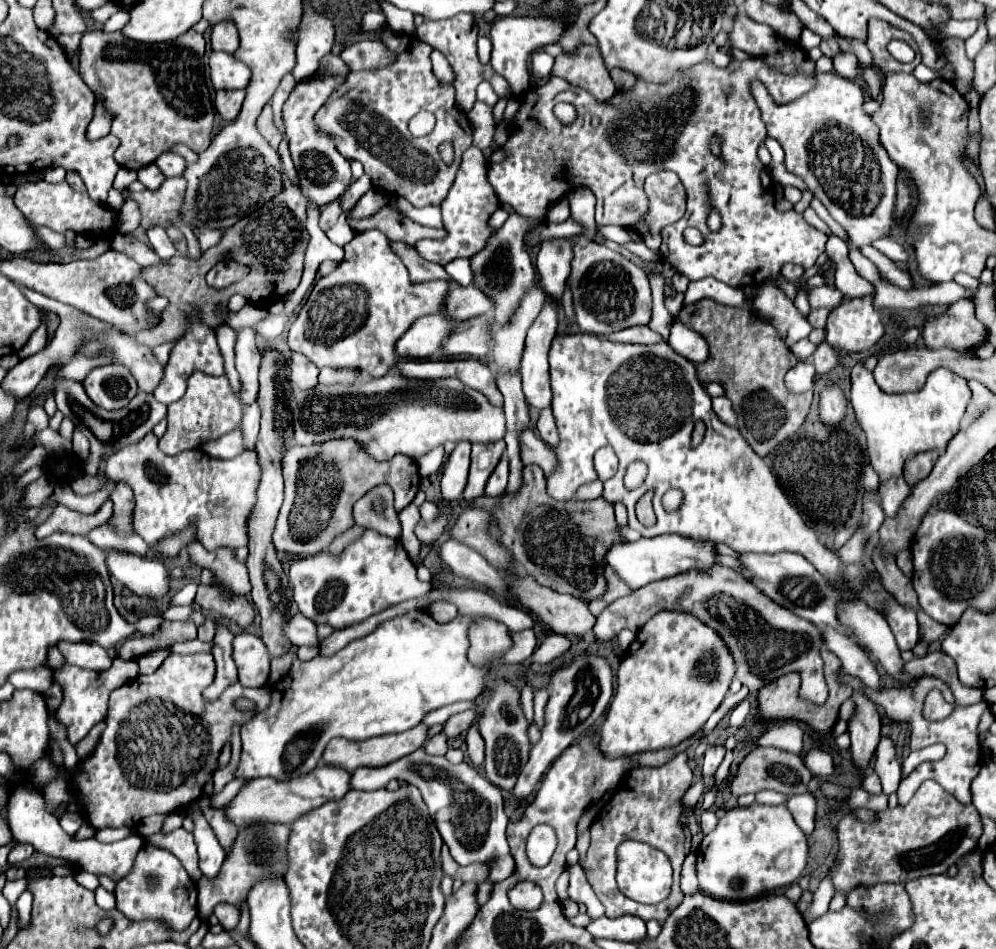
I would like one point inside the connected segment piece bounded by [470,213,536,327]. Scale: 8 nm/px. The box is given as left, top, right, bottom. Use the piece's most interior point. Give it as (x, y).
(503, 270)

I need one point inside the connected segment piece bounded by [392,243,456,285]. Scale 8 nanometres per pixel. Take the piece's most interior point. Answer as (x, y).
(420, 270)

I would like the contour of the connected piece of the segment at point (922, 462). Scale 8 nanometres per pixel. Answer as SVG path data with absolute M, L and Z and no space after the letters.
M926 451L920 455L914 455L904 463L904 479L910 487L914 487L918 481L930 475L934 463L938 459L938 451Z

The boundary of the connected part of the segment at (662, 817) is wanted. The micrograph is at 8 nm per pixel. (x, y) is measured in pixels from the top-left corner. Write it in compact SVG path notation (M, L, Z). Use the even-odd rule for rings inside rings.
M678 753L672 761L660 765L660 767L638 767L632 769L632 777L624 779L618 791L612 793L608 803L604 805L604 815L598 817L590 831L592 831L592 841L590 849L582 861L582 869L606 907L608 917L620 917L620 915L638 915L644 921L658 919L664 923L664 919L680 905L684 899L684 893L680 891L680 867L684 861L684 831L680 827L680 797L686 793L686 789L692 785L692 769L688 765L688 755ZM626 839L636 839L642 843L648 843L660 851L664 851L674 867L674 879L676 879L676 893L670 893L666 901L660 901L656 905L644 905L628 899L622 895L616 887L616 845Z

